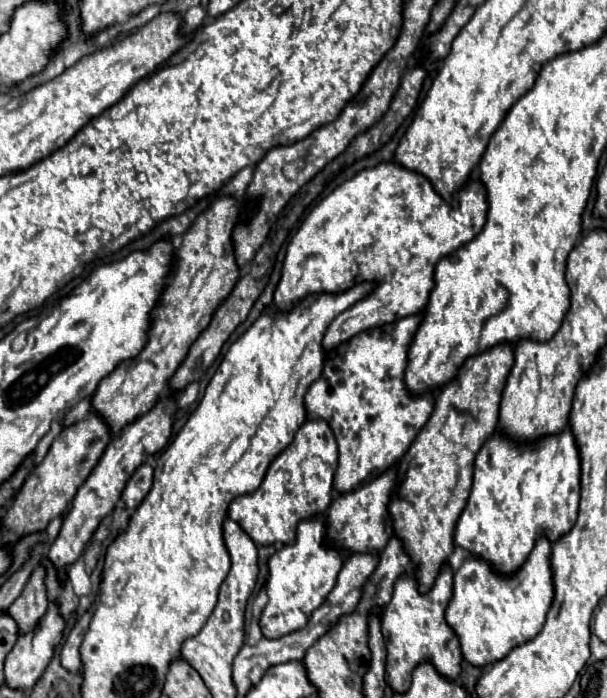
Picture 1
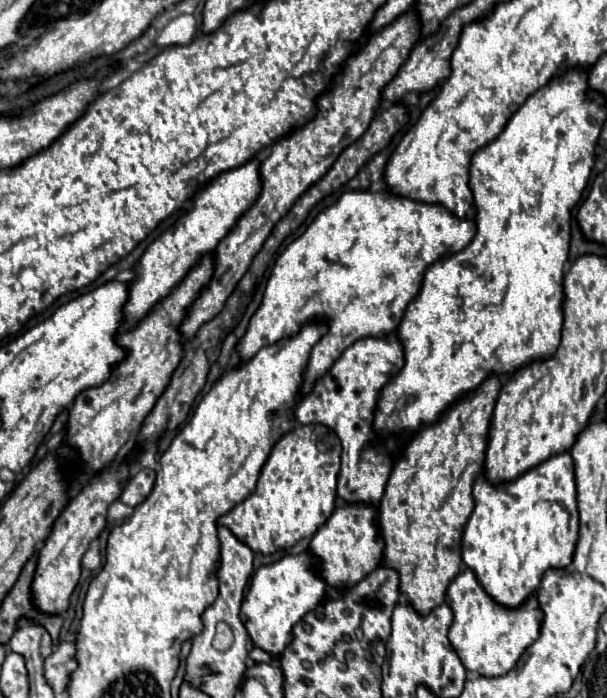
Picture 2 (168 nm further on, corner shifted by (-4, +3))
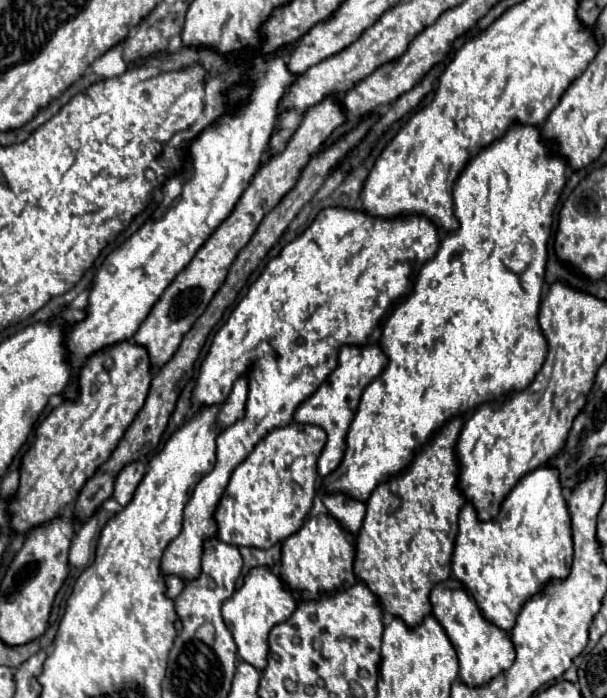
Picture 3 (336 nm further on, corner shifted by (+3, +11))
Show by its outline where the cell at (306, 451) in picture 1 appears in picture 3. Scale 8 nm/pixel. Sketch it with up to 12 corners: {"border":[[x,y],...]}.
{"border":[[314,424],[274,428],[232,472],[220,540],[270,548],[314,506]]}

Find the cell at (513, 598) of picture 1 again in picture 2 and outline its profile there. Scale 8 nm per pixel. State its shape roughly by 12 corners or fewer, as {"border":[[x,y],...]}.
{"border":[[463,570],[447,588],[449,640],[495,678],[537,640],[537,598],[493,602]]}

